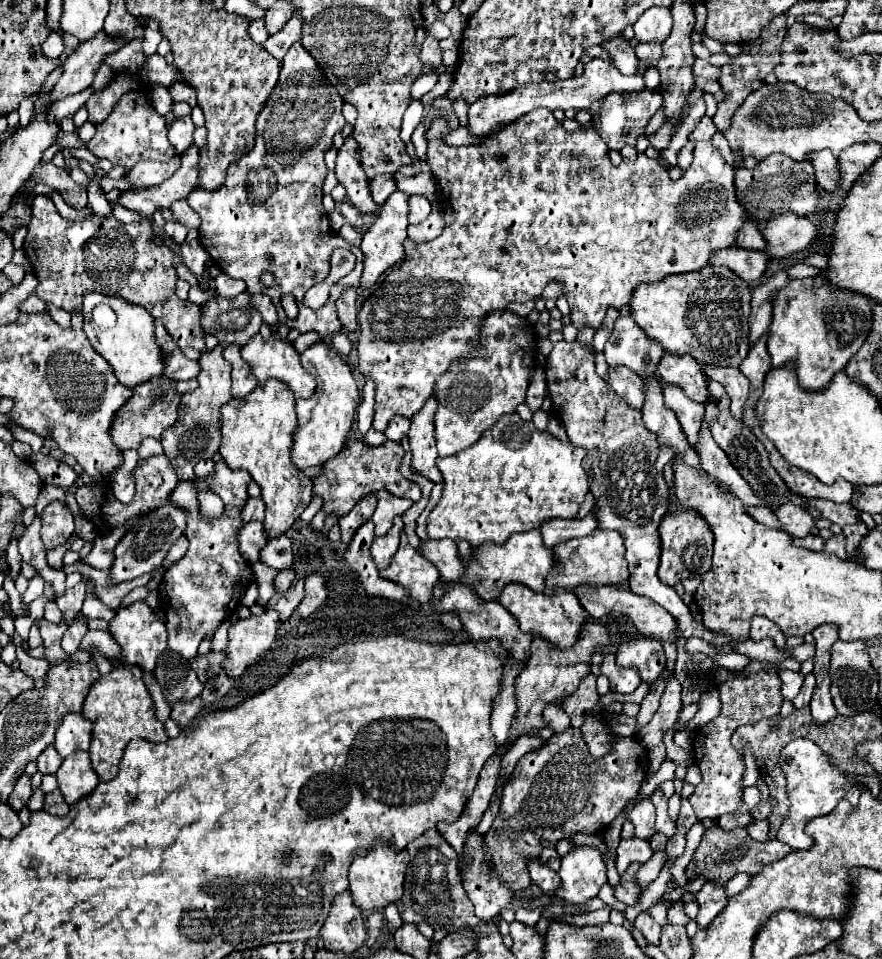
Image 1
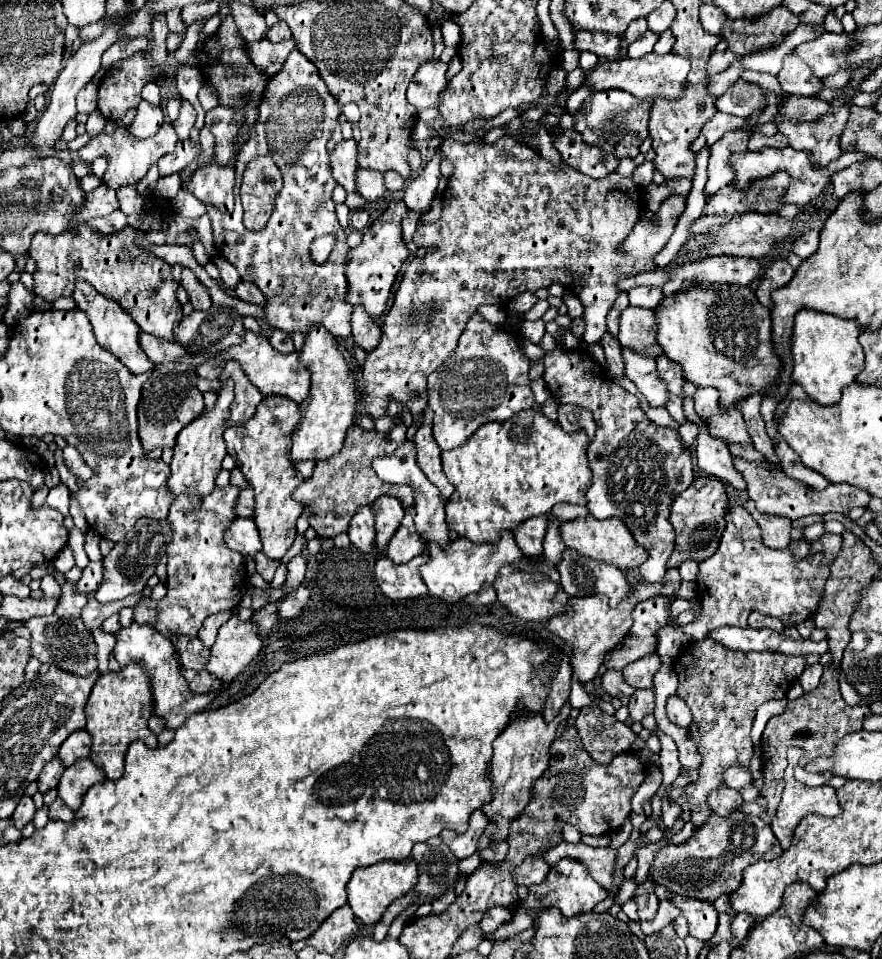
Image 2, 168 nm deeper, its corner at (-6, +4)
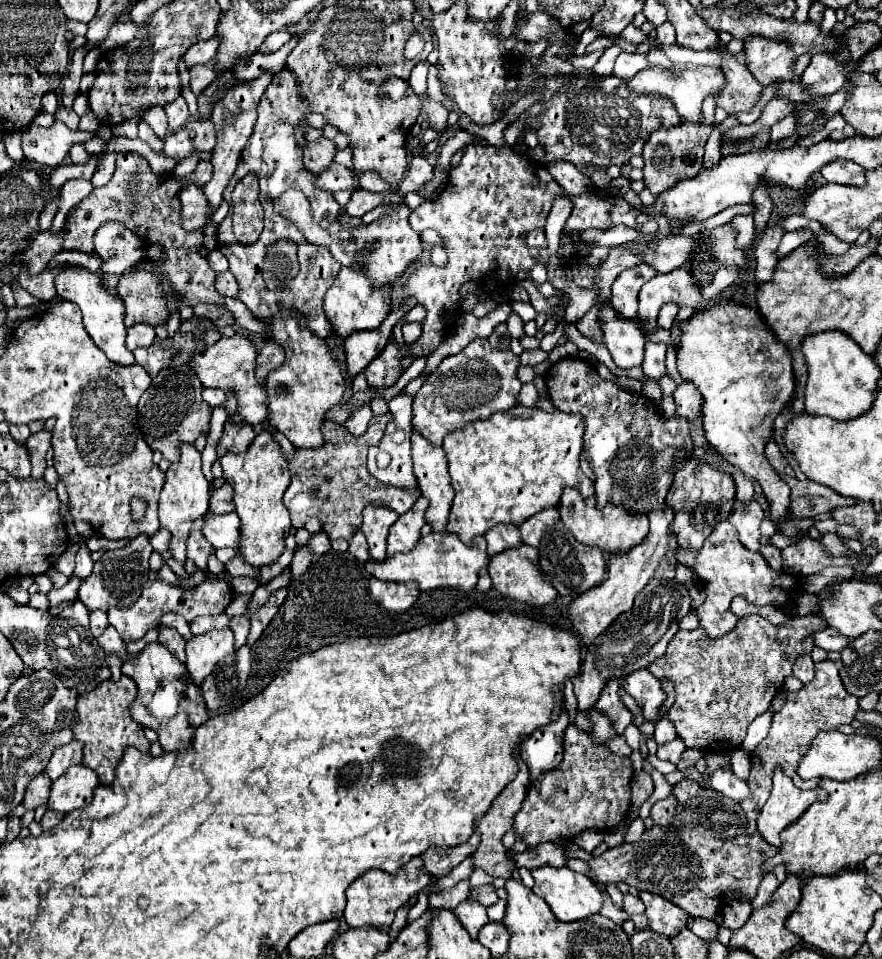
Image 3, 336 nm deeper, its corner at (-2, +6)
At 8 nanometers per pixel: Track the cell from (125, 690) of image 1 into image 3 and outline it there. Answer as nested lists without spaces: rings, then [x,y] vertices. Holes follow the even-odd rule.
[[[121,675],[119,681],[107,679],[107,681],[99,683],[99,687],[83,693],[77,699],[79,723],[73,727],[73,733],[75,733],[75,739],[85,743],[83,765],[91,767],[99,775],[103,785],[107,785],[115,779],[115,767],[117,767],[125,747],[133,745],[133,747],[141,749],[141,753],[149,753],[151,743],[143,735],[143,727],[139,727],[139,723],[129,713],[129,705],[135,701],[135,695],[137,695],[135,681],[127,675]]]

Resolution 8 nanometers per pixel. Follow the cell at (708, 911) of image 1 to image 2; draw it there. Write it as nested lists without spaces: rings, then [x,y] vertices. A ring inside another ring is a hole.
[[[673,895],[671,903],[681,909],[681,915],[687,919],[689,935],[701,941],[709,941],[715,935],[717,929],[717,911],[713,903],[699,901],[699,899],[687,899]]]

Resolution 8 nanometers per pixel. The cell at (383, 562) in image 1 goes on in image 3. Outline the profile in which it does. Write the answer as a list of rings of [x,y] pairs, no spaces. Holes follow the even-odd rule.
[[[421,495],[415,505],[405,513],[399,515],[399,519],[391,525],[389,537],[387,537],[387,557],[409,551],[415,547],[415,543],[421,539],[421,529],[425,525],[425,511],[427,511],[427,499]]]

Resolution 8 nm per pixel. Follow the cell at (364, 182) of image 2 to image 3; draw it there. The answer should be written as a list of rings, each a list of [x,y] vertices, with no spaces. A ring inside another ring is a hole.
[[[333,163],[329,167],[329,171],[323,171],[323,175],[317,177],[321,187],[327,187],[327,191],[335,193],[335,191],[355,191],[357,183],[359,183],[359,173],[355,173],[353,169],[347,169],[339,163]]]

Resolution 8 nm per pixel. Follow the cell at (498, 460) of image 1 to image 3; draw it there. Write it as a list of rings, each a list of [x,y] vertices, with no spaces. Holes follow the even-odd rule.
[[[515,405],[511,415],[495,415],[487,421],[469,423],[463,431],[453,431],[443,439],[443,451],[449,459],[451,485],[455,489],[453,507],[449,513],[447,531],[457,533],[459,539],[467,545],[473,543],[473,537],[487,533],[499,523],[521,525],[531,515],[553,507],[559,503],[565,487],[577,489],[583,497],[593,495],[593,481],[585,477],[579,469],[579,453],[583,449],[583,431],[585,423],[579,415],[571,413],[547,413],[539,407]]]

